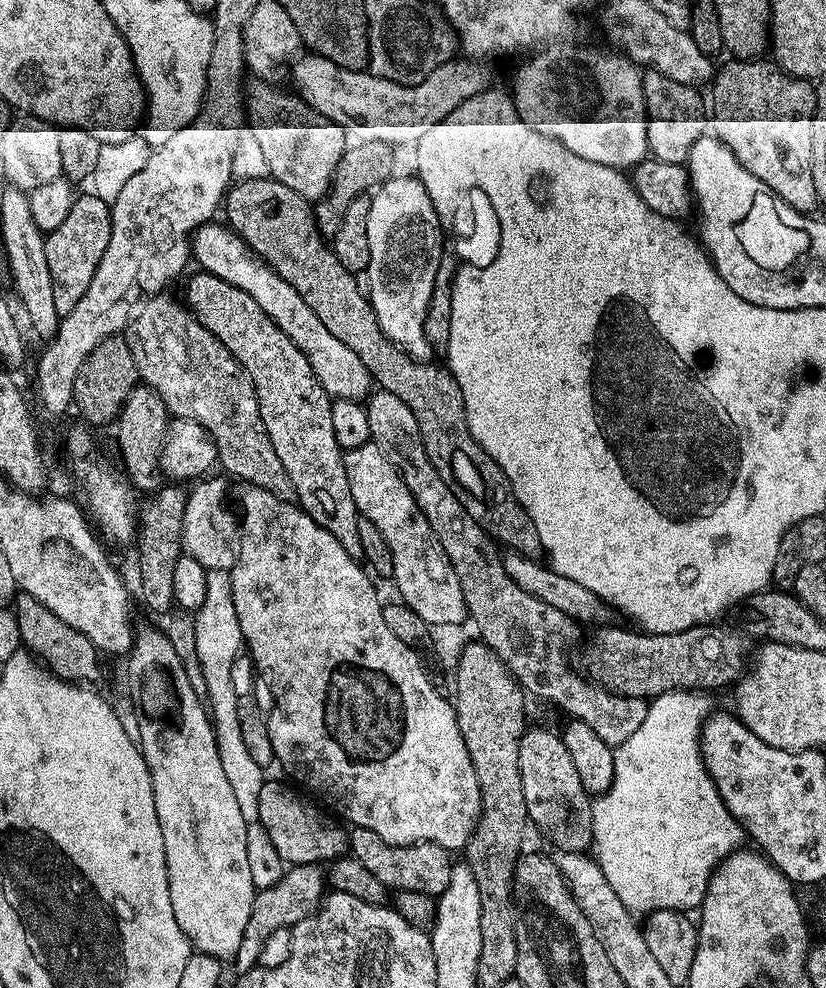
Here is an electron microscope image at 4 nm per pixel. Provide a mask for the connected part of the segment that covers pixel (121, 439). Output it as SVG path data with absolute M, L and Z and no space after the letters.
M137 386L126 398L124 407L115 421L116 444L120 447L120 456L124 459L123 471L128 471L127 479L140 488L159 489L162 484L160 454L164 450L164 438L168 434L170 413L162 398L152 388Z

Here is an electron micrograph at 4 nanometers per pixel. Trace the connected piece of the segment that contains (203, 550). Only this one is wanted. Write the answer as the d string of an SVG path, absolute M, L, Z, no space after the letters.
M209 475L191 485L185 498L185 513L182 514L180 544L183 555L194 558L206 570L230 570L236 561L237 549L234 543L234 516L224 512L225 477L216 475Z

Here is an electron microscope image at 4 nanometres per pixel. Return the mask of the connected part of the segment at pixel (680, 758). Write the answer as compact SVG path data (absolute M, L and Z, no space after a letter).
M698 691L663 692L655 697L648 705L642 726L615 749L614 782L610 790L592 802L594 859L602 874L606 874L606 882L610 882L614 894L622 898L622 906L637 918L658 910L688 912L699 909L708 893L713 872L746 840L744 829L730 814L710 774L704 769L700 729L714 711L708 696L711 695Z

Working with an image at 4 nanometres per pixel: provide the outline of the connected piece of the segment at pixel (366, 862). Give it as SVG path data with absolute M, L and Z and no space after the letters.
M353 827L350 832L350 855L378 882L382 882L389 890L421 891L438 898L450 884L450 874L454 863L449 849L437 844L387 844L374 834L374 830Z

